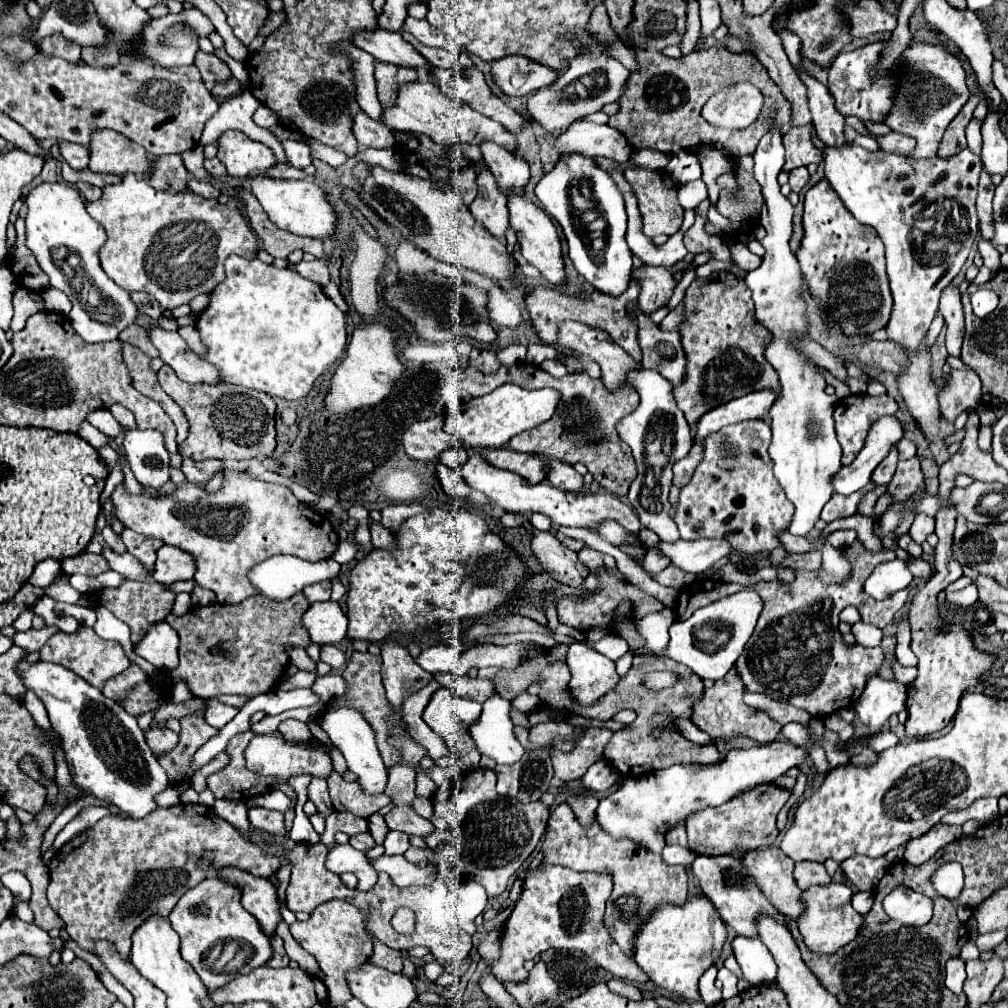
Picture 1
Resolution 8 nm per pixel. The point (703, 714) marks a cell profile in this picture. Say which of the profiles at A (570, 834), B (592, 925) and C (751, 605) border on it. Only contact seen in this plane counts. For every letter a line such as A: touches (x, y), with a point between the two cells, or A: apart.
A: apart
B: apart
C: touches (724, 675)

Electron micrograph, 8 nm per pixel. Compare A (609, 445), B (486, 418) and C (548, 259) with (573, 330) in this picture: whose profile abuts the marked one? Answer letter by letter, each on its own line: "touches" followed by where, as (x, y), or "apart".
A: touches (608, 387)
B: apart
C: apart

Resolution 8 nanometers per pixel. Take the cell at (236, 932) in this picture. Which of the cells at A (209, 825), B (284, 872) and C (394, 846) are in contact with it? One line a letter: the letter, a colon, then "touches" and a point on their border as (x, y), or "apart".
A: touches (184, 893)
B: apart
C: apart

